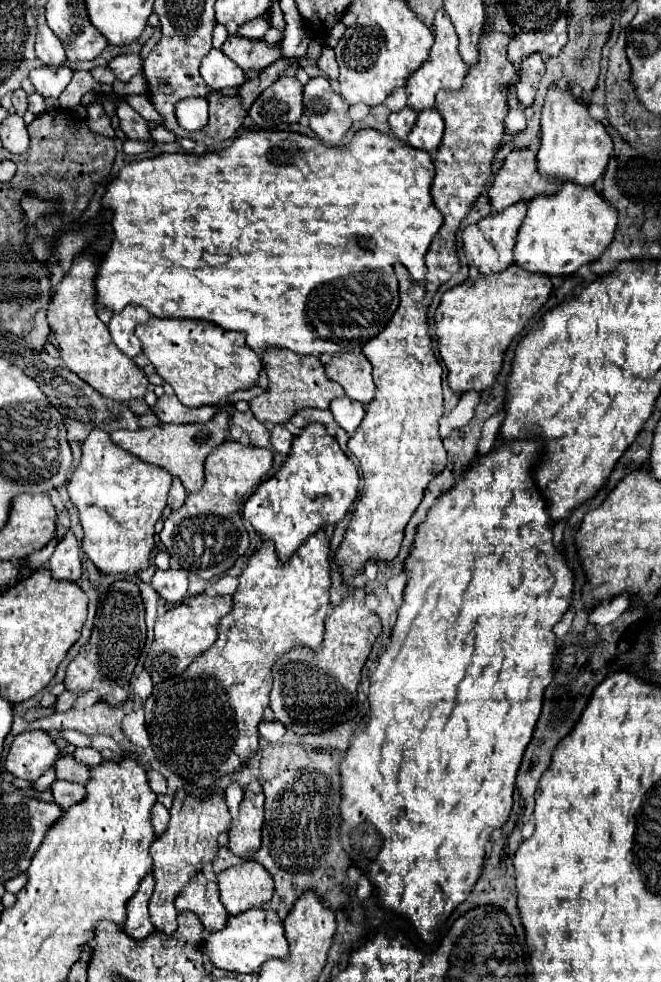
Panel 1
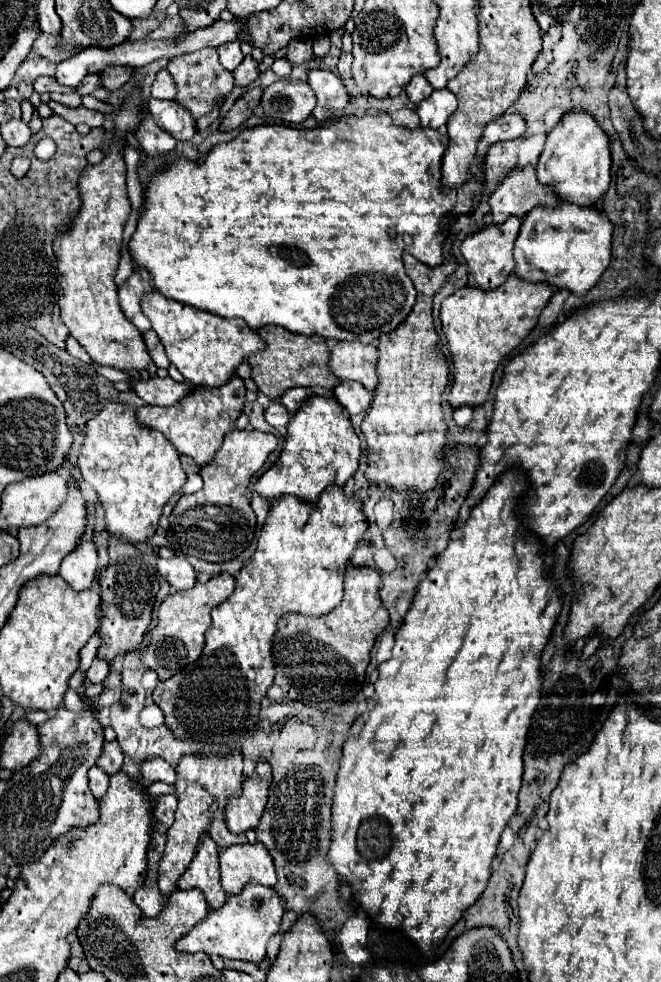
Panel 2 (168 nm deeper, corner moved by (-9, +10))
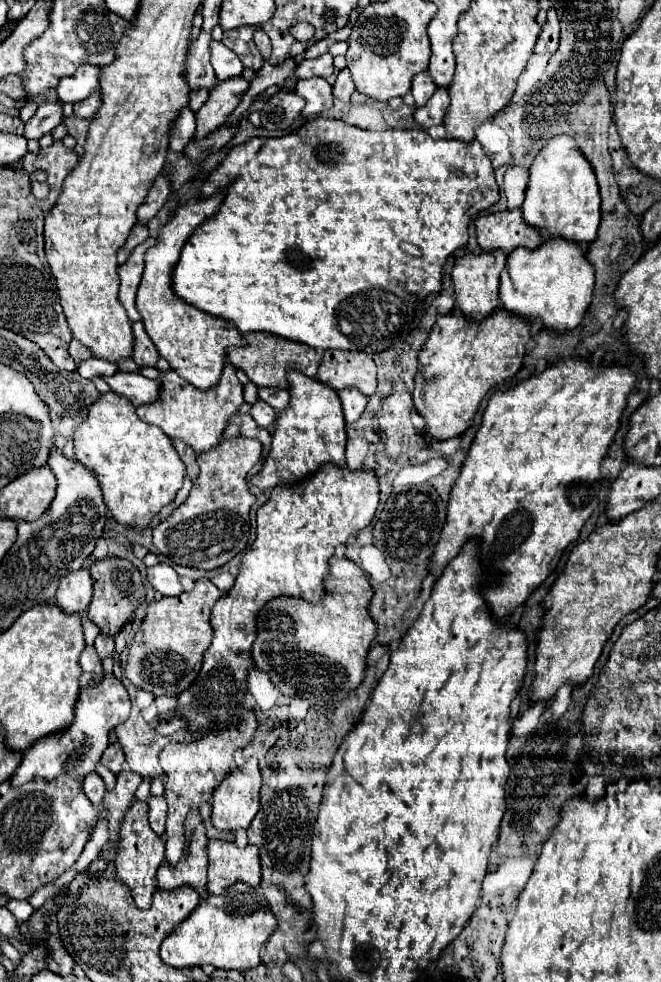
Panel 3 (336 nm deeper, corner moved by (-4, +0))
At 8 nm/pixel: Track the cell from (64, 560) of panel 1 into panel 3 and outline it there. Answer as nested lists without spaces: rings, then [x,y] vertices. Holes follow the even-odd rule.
[[[80,568],[60,580],[54,602],[64,612],[74,614],[74,612],[84,612],[86,606],[90,604],[90,598],[92,598],[92,578],[86,568]]]

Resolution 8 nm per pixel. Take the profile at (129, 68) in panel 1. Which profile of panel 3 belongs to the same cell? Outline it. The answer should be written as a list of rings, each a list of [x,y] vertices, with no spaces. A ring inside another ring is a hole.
[[[92,92],[86,100],[74,104],[74,114],[80,118],[94,118],[98,108],[100,108],[100,92]]]

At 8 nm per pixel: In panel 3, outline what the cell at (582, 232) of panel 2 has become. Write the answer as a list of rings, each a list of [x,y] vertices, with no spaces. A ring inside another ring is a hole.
[[[564,238],[544,240],[536,250],[514,250],[508,254],[504,274],[506,278],[500,278],[502,306],[530,320],[540,318],[546,328],[556,332],[576,328],[592,302],[596,270],[588,262],[586,248],[572,246]]]

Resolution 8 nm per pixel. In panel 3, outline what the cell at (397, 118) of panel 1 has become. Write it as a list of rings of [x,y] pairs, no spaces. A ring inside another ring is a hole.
[[[422,72],[418,74],[414,80],[412,80],[412,96],[416,100],[416,108],[418,106],[424,106],[428,102],[428,98],[434,94],[436,86],[432,82],[432,78],[428,76],[428,72]]]

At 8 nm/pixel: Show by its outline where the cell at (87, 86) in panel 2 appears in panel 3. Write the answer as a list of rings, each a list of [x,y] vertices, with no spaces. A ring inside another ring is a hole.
[[[44,102],[38,106],[36,114],[26,122],[24,126],[24,138],[40,138],[42,134],[48,134],[62,122],[62,106],[64,102]]]

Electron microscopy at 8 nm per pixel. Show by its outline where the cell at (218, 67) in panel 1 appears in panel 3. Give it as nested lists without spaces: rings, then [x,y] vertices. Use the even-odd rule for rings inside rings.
[[[212,42],[210,52],[212,52],[212,68],[218,80],[228,80],[228,78],[242,74],[244,66],[240,58],[230,48],[226,48],[222,42]]]

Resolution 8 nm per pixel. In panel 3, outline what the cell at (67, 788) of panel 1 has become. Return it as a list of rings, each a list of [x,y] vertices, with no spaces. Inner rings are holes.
[[[90,772],[86,778],[84,778],[84,792],[86,796],[94,802],[94,804],[100,804],[106,790],[104,790],[104,780],[100,778],[100,774],[96,772]]]

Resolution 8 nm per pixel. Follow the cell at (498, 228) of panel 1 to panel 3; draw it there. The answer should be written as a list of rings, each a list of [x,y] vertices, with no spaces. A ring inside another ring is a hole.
[[[492,250],[492,254],[468,252],[460,258],[456,258],[456,264],[452,270],[452,282],[454,282],[456,304],[458,304],[460,312],[482,320],[500,306],[498,286],[500,286],[500,274],[502,274],[504,266],[506,266],[506,254],[500,254],[498,250]]]

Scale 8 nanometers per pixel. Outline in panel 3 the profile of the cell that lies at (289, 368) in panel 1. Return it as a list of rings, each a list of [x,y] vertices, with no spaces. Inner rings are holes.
[[[250,332],[246,334],[248,346],[244,348],[230,348],[228,360],[236,368],[244,370],[248,380],[254,382],[258,388],[278,388],[278,390],[290,390],[288,372],[302,372],[310,374],[310,378],[316,378],[322,354],[312,348],[304,346],[302,342],[292,342],[286,338],[280,338],[276,334],[262,334],[262,332]]]

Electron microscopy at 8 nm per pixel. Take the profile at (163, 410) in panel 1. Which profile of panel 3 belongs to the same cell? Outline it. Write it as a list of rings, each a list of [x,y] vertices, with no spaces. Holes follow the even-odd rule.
[[[118,372],[104,380],[112,388],[112,392],[126,396],[134,406],[146,406],[160,398],[160,382],[144,378],[142,374]]]

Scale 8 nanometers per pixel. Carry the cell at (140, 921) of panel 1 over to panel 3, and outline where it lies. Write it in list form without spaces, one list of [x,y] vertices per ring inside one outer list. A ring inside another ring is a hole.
[[[136,800],[120,828],[118,856],[116,856],[116,876],[132,890],[134,902],[138,908],[148,910],[152,906],[152,896],[156,892],[156,870],[164,860],[164,840],[148,826],[148,804]]]

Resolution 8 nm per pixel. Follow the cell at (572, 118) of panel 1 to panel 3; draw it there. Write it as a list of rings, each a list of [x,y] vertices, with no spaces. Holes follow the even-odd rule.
[[[560,134],[550,138],[542,152],[534,158],[522,214],[530,226],[546,230],[552,238],[566,238],[578,244],[590,244],[596,238],[600,224],[598,180],[592,164],[578,150],[572,136]]]

